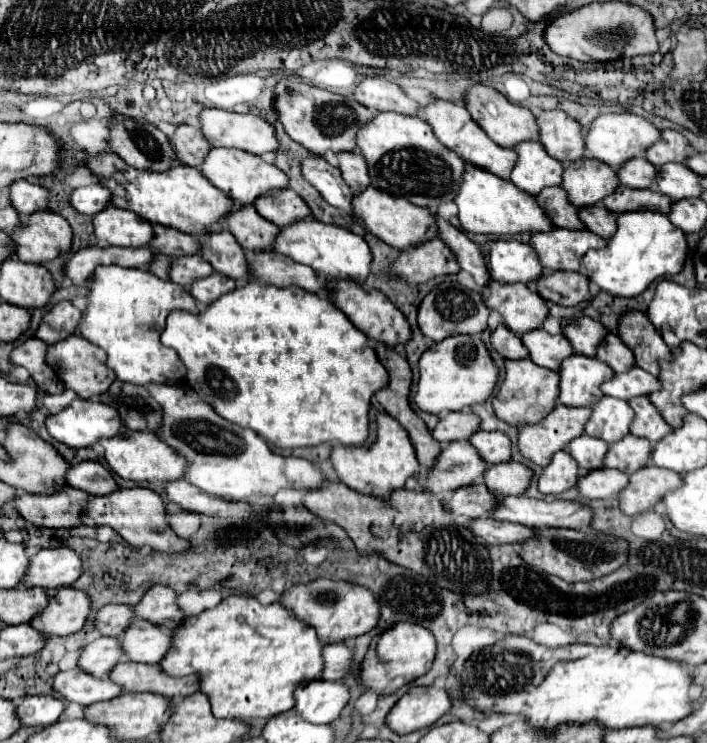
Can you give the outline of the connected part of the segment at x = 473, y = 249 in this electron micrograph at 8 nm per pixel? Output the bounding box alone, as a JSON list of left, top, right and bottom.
[434,215,490,295]

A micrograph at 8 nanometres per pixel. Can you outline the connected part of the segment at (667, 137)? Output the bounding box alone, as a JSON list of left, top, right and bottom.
[646,129,688,167]

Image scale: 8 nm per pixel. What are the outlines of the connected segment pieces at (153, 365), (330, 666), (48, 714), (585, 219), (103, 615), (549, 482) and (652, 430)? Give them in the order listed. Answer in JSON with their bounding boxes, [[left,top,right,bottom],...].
[[78,267,198,383],[322,643,354,681],[18,695,64,725],[578,205,614,239],[96,605,134,637],[538,451,578,495],[628,397,672,443]]

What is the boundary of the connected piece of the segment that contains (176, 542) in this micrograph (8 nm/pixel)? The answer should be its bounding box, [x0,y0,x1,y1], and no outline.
[82,487,188,553]

